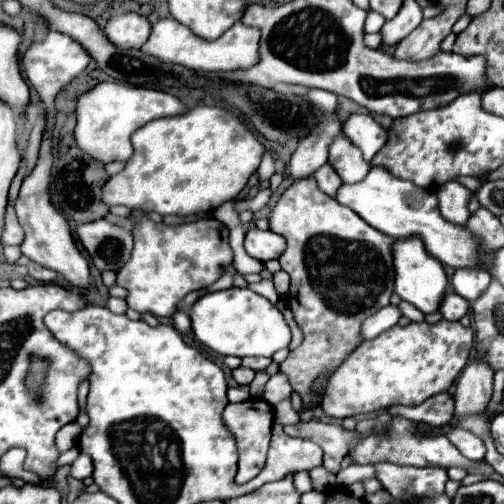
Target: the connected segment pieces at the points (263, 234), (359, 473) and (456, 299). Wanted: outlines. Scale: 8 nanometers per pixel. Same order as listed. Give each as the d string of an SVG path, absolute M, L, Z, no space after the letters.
M250 228L246 232L244 248L252 258L256 258L260 262L268 262L272 258L278 258L284 252L286 240L280 238L280 234L274 234L272 230Z
M352 464L344 470L338 472L338 486L348 488L350 484L362 480L362 478L372 478L374 476L374 466L360 466L360 464Z
M446 294L440 304L440 314L446 320L460 320L468 312L468 302L458 294Z

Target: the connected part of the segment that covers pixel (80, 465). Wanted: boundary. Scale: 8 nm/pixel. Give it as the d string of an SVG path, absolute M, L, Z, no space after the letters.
M80 454L78 460L72 464L72 470L70 470L70 476L76 478L76 480L84 480L92 474L92 460L86 456L86 454Z

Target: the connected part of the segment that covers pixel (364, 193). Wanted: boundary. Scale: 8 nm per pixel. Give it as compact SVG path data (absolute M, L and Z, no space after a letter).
M372 166L362 182L342 184L340 190L336 192L336 200L352 208L372 228L388 234L390 238L420 236L424 240L426 250L432 256L436 256L442 264L448 264L452 268L482 264L476 254L476 240L466 232L466 228L450 224L440 216L434 190L426 190L408 180L396 178L384 166Z

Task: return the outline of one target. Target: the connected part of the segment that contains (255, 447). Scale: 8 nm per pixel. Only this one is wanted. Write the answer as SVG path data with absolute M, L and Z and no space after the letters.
M248 398L246 402L240 404L228 404L224 410L224 422L226 426L234 432L236 442L238 442L238 474L236 482L244 484L252 480L264 466L266 462L266 452L270 444L270 432L274 424L274 408L264 400L264 398Z

